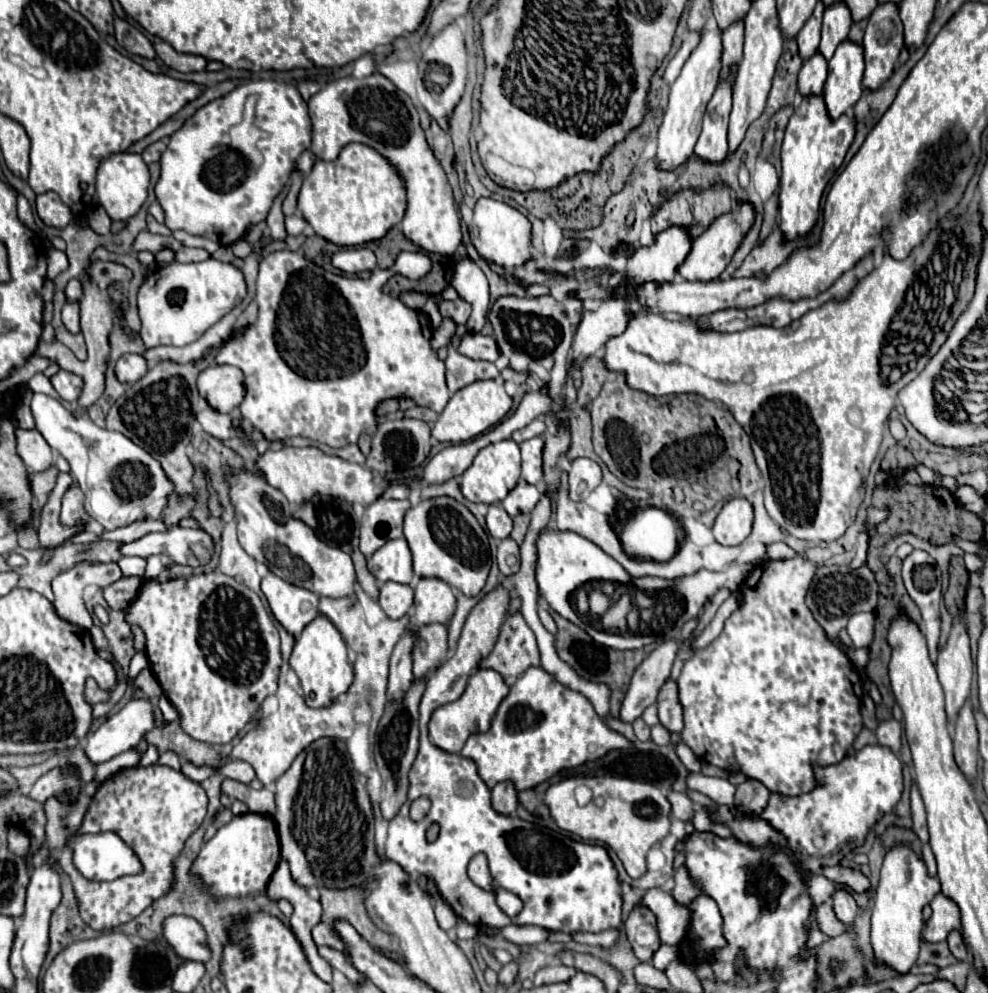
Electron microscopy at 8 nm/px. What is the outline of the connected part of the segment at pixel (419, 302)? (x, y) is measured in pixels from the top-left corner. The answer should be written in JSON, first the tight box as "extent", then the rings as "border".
{"extent":[400,291,428,309],"border":[[[408,291],[408,293],[402,293],[402,295],[400,295],[400,299],[402,299],[408,307],[412,307],[412,309],[422,309],[422,307],[424,307],[424,303],[426,303],[426,299],[428,299],[428,295]]]}

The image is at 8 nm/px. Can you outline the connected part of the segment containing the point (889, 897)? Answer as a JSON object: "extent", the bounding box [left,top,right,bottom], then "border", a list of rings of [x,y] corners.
{"extent":[872,845,938,973],"border":[[[896,845],[894,849],[888,849],[872,909],[872,947],[878,961],[890,965],[900,973],[906,973],[916,963],[920,933],[924,927],[922,909],[938,893],[938,879],[928,875],[926,863],[910,849],[910,845]]]}

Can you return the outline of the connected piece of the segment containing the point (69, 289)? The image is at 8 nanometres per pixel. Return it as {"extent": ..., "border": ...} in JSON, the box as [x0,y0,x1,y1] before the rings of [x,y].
{"extent":[66,279,82,303],"border":[[[72,279],[72,281],[68,281],[68,285],[66,285],[66,299],[70,301],[70,303],[74,303],[74,301],[80,301],[80,297],[82,297],[82,287],[80,287],[80,281],[78,279]]]}

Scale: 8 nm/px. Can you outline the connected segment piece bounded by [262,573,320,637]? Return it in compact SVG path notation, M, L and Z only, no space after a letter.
M268 573L262 579L262 593L266 595L276 621L294 637L298 637L298 633L318 617L318 595L308 589L294 587L274 573Z

